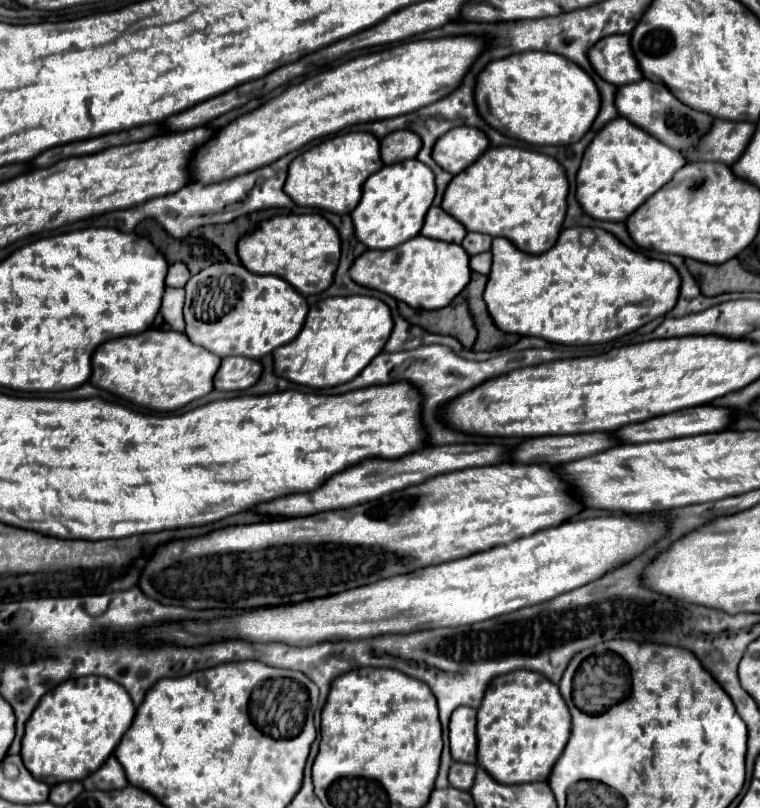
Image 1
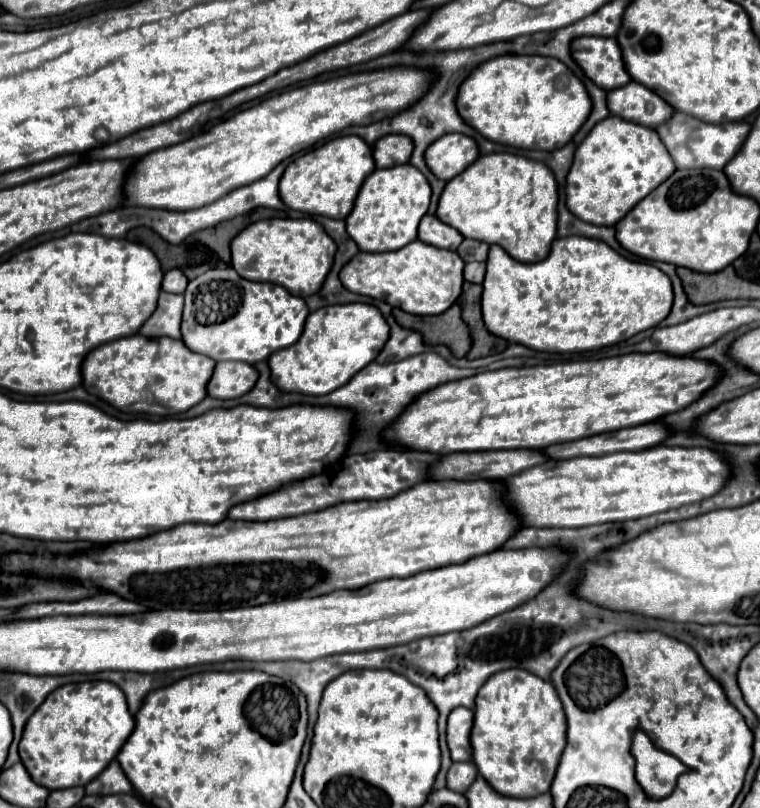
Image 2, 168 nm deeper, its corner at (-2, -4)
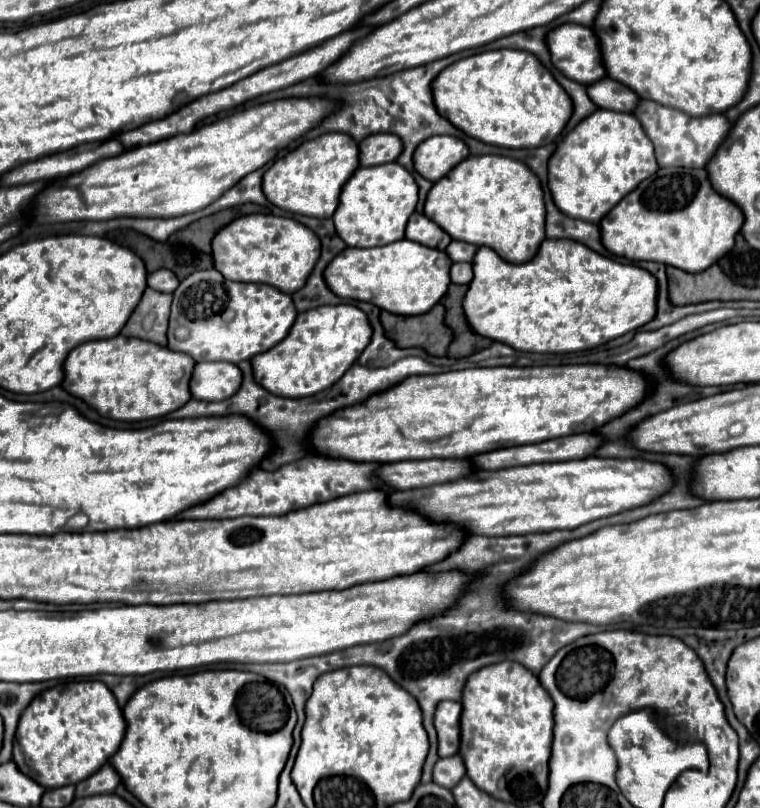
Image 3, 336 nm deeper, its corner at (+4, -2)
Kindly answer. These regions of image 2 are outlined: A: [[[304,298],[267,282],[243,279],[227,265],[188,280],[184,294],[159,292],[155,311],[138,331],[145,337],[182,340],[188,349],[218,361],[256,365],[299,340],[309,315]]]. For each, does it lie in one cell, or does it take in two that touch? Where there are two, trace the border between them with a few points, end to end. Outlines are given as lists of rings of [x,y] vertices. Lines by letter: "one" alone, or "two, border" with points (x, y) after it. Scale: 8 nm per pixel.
A: two, border (184, 294), (179, 325), (181, 339)

